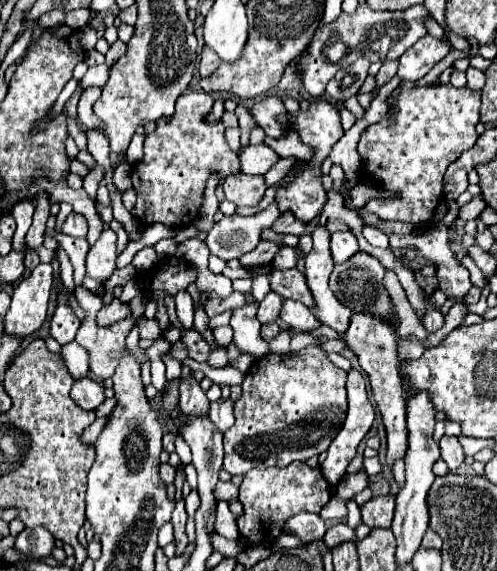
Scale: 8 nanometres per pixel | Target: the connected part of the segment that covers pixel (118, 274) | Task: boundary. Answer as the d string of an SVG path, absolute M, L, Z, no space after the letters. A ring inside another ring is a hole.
M129 264L121 269L116 269L113 272L113 275L109 278L109 280L104 285L106 288L105 297L101 297L103 299L103 305L109 305L111 301L113 301L113 288L116 286L123 287L126 285L134 276L136 275L135 268L132 264Z

